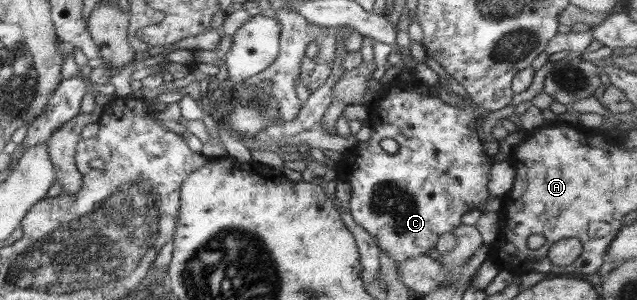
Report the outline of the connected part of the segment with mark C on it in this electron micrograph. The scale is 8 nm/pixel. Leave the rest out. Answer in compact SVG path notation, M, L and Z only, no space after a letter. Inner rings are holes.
M398 78L383 88L367 107L367 121L373 130L371 138L345 152L336 167L337 178L351 184L351 217L375 237L376 245L396 264L427 255L428 250L435 248L441 234L455 231L462 224L463 215L471 209L481 208L491 195L488 182L492 162L483 152L471 104L466 103L464 109L459 109L439 98L424 97L416 93L421 85L417 81L403 83ZM385 138L397 142L399 152L396 155L390 155L382 148L381 142Z

